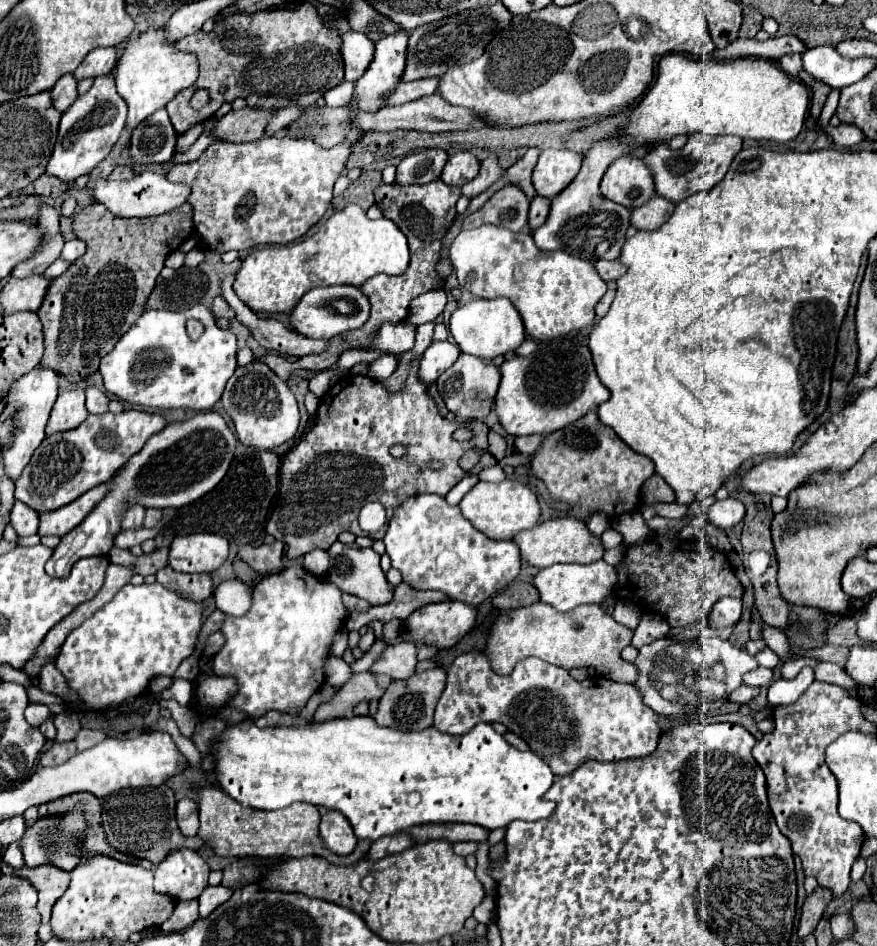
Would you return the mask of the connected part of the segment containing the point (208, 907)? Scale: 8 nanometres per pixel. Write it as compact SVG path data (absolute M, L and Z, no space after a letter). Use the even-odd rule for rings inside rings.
M208 886L202 896L198 898L200 902L200 918L206 918L212 910L216 910L220 904L224 904L232 896L232 890L226 886Z

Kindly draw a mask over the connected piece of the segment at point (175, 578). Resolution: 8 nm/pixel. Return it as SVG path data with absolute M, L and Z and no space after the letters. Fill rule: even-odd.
M166 566L156 572L156 582L196 602L204 602L208 596L212 596L212 576L210 574L182 574Z

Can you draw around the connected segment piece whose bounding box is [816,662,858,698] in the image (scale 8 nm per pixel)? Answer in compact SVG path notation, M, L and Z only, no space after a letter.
M820 662L820 666L816 666L816 680L824 680L828 684L838 684L842 688L848 690L848 694L852 694L852 698L858 698L858 684L846 674L846 670L842 666L830 664L830 662Z

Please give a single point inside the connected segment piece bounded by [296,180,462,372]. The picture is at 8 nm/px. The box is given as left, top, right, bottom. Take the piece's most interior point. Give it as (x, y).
(421, 212)

